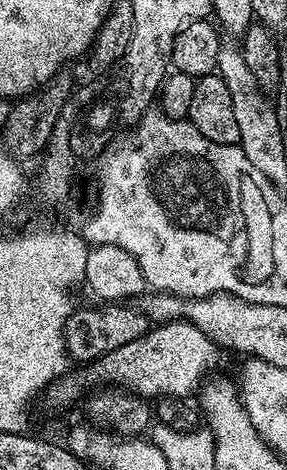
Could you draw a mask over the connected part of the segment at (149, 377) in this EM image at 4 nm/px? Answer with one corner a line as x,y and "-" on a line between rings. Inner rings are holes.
168,320
165,324
148,327
147,332
141,334
141,338
133,338
133,342
128,342
126,346
109,350
109,354
90,365
91,376
100,380
100,385
118,386
144,398
187,398
204,383
208,375
207,368
218,362
219,355
219,345
210,340
204,332
197,330
197,326
187,320

